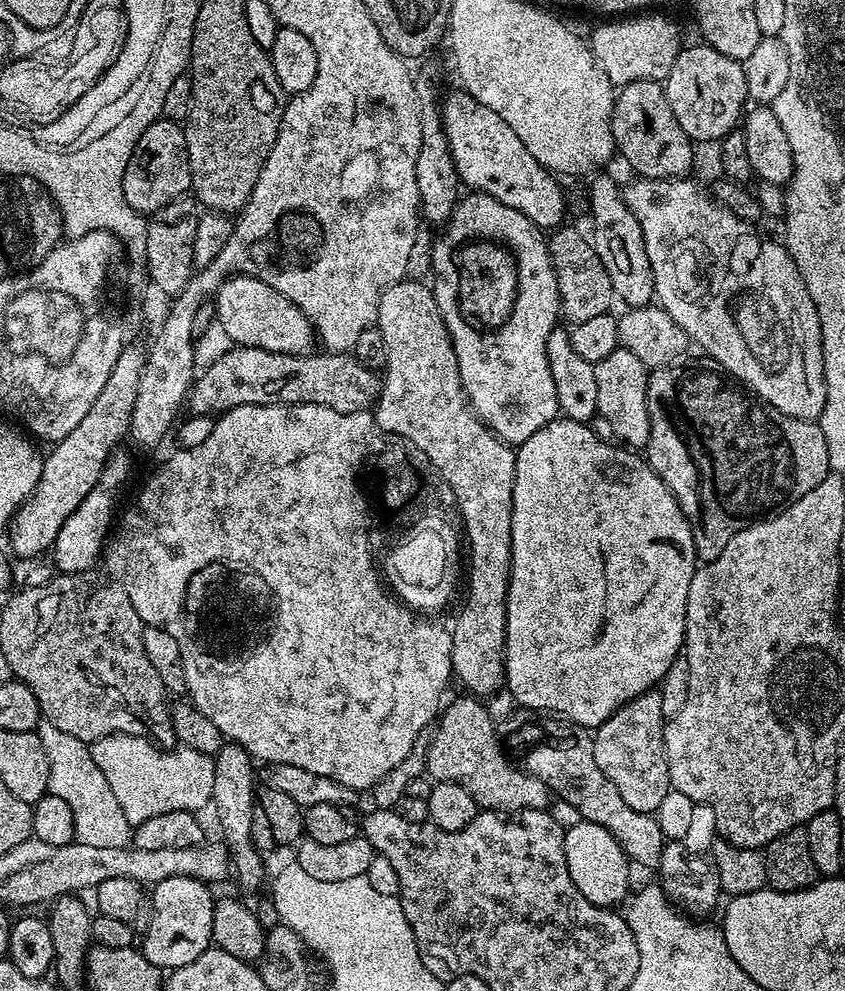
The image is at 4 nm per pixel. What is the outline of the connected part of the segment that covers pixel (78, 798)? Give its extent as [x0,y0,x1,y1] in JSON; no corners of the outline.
[35,718,132,847]

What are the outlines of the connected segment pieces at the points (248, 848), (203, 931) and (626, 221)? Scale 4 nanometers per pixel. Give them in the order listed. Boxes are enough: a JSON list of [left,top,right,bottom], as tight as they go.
[[213,742,264,892],[142,878,213,970],[588,176,656,308]]

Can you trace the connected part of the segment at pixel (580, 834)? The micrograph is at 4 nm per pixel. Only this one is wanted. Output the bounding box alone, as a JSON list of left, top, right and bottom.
[564,820,630,906]

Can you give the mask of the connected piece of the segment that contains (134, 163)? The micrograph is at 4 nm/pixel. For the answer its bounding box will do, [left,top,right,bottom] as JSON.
[122,118,191,214]

